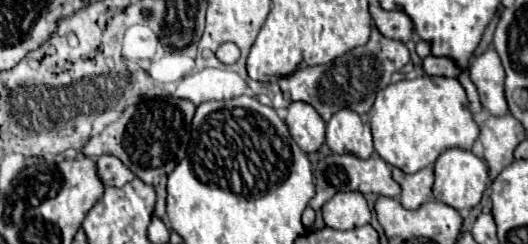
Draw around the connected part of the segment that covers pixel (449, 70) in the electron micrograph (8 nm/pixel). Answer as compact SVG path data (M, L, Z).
M428 56L424 58L424 72L430 76L448 76L448 78L458 78L460 66L452 62L452 58L436 58Z

